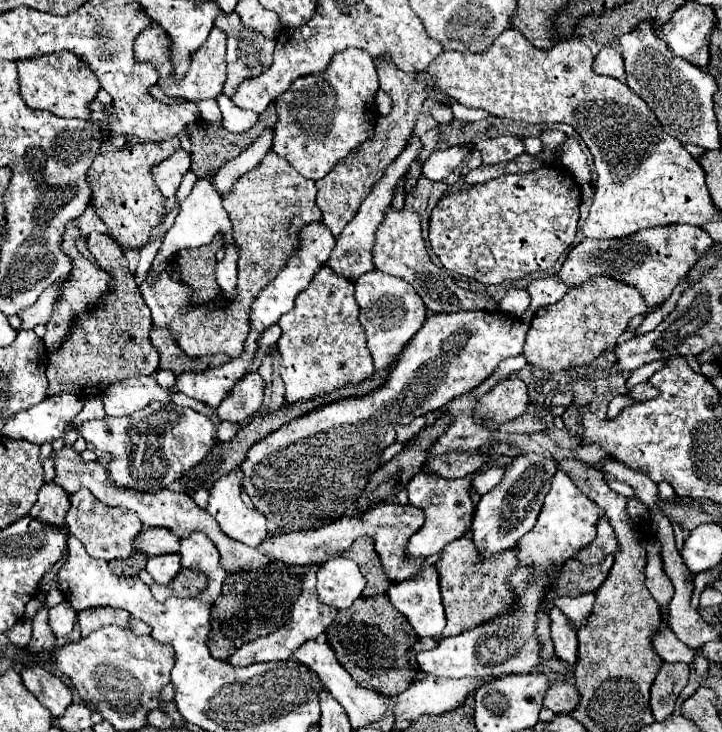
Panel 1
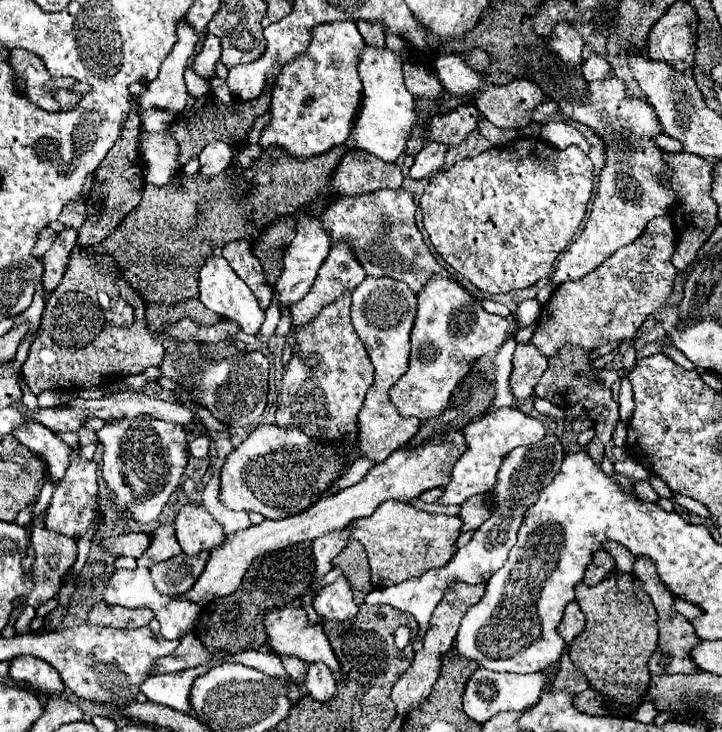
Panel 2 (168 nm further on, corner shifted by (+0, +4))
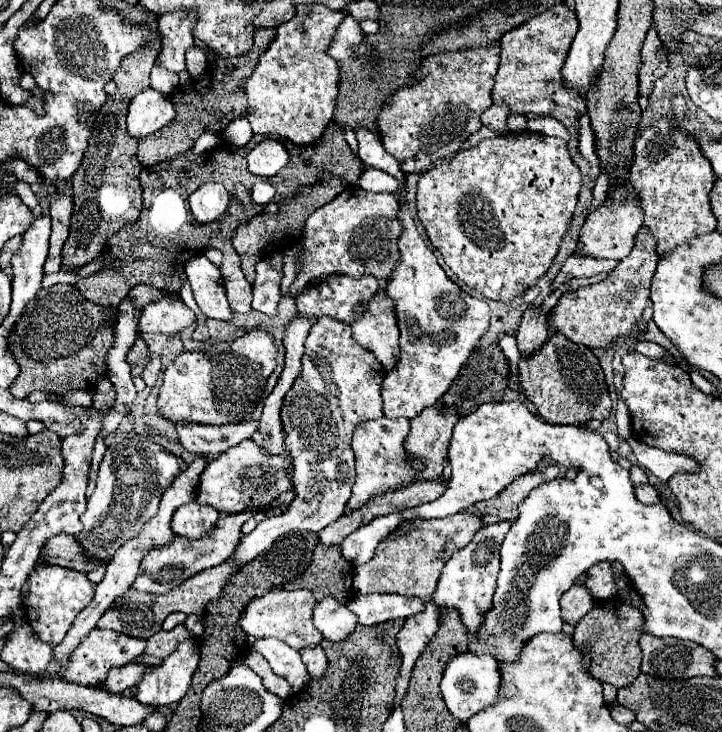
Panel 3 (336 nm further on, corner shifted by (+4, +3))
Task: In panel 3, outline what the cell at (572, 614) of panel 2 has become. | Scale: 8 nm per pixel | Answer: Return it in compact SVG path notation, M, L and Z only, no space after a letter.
M574 584L568 592L562 594L560 606L562 606L562 620L574 626L594 608L594 598L584 584Z

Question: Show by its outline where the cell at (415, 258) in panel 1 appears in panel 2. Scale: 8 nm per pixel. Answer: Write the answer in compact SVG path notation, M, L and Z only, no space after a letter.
M380 189L376 193L360 197L342 197L332 203L320 217L324 229L332 235L332 245L338 239L350 241L354 253L360 259L360 265L366 269L366 275L372 277L392 277L404 281L414 293L424 289L430 277L440 275L454 281L454 275L446 271L426 247L422 233L416 227L416 205L412 193L406 189Z

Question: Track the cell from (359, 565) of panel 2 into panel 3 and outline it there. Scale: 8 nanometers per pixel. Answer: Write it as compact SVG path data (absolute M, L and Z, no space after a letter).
M318 544L310 566L294 578L292 582L286 582L284 590L296 590L296 588L308 588L316 600L322 600L326 596L334 596L338 602L346 604L352 596L352 564L344 560L336 546L324 546Z

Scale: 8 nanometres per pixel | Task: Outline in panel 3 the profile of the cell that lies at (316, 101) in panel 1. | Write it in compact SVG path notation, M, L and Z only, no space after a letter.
M300 4L296 8L296 14L288 22L278 26L276 40L258 58L254 72L250 74L250 78L244 84L244 94L248 100L246 118L248 118L254 134L288 138L294 144L312 144L314 140L318 140L324 134L324 130L334 114L336 96L338 96L338 80L340 80L336 60L332 60L326 54L326 48L334 36L336 24L342 18L344 18L344 14L340 10L330 10L328 6L322 6L322 4L312 4L312 6Z

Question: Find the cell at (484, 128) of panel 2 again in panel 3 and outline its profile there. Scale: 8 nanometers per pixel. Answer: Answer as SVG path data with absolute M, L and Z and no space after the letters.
M492 104L484 114L482 114L482 124L494 130L496 134L504 134L506 128L506 118L508 118L508 108L506 104Z

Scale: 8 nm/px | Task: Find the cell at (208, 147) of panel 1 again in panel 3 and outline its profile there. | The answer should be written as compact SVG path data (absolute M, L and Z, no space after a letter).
M256 28L254 46L250 52L236 56L236 58L214 54L216 62L214 64L210 62L208 70L204 72L204 76L200 80L190 80L186 86L176 86L170 92L170 102L174 104L176 116L160 132L154 132L152 136L146 136L144 140L140 140L140 144L138 144L140 164L152 166L152 164L170 160L178 154L184 154L194 146L198 136L204 134L206 130L214 130L220 134L232 122L232 118L244 116L244 108L248 108L246 100L244 100L244 90L242 90L244 80L248 80L248 76L252 74L252 68L256 66L256 60L268 48L268 44L274 40L274 36L276 36L276 28Z

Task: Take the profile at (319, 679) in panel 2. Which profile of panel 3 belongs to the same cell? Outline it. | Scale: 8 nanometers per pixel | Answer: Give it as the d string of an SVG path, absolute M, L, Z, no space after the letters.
M320 646L302 648L300 654L302 654L302 662L306 664L306 668L308 668L312 678L316 678L316 676L320 676L320 672L324 672L326 660L324 660L324 650Z

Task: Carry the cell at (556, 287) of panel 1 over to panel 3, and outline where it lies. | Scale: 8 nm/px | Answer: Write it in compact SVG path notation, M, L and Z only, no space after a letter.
M632 186L628 188L616 188L612 192L612 204L604 200L604 204L586 216L586 222L582 226L578 242L582 244L584 256L590 258L612 258L612 260L622 260L630 254L634 248L634 238L640 230L640 208L636 204L636 192L632 192Z

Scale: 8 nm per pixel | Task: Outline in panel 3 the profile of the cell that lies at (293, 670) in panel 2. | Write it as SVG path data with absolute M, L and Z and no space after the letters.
M246 636L246 642L250 646L250 650L260 652L268 664L272 666L272 670L286 678L290 682L290 686L294 688L294 692L300 692L302 688L306 688L310 674L300 658L300 652L290 648L288 644L276 640L276 638L254 638L254 636Z

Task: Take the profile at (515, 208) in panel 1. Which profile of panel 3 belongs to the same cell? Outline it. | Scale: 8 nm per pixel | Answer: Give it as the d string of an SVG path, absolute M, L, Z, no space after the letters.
M524 130L486 138L478 146L460 150L448 162L442 162L422 174L416 206L418 218L430 242L442 254L442 260L458 276L458 280L482 298L508 302L536 286L538 278L546 274L572 220L578 192L580 172L570 160L566 142L562 138L550 138Z

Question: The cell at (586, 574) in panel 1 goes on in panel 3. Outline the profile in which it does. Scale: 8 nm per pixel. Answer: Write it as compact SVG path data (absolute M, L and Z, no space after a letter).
M600 562L600 564L592 566L588 570L588 580L584 584L590 588L590 592L596 600L614 598L618 592L616 576L612 572L612 564L608 564L608 562Z

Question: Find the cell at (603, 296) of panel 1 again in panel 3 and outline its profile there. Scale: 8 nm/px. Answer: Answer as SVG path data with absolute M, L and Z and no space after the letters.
M642 228L636 236L630 256L620 260L606 280L578 288L574 292L564 292L560 296L554 314L550 314L550 326L558 334L564 334L572 342L584 344L588 348L606 348L612 340L630 334L648 304L656 262L658 254L652 244L652 236L648 236L648 232Z

